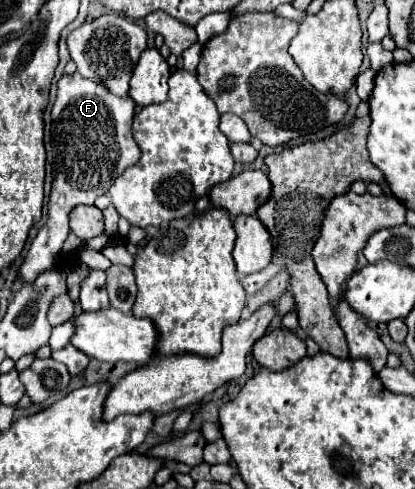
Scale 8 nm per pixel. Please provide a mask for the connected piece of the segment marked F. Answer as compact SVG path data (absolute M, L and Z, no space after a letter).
M79 73L63 75L59 79L57 101L51 109L51 137L55 159L49 197L49 219L33 239L19 269L19 279L23 283L33 283L37 275L55 265L69 233L69 213L73 211L73 207L93 205L99 195L109 191L119 173L139 161L141 151L131 133L131 123L135 117L133 103L135 101L131 97L117 97L101 83L93 83Z

